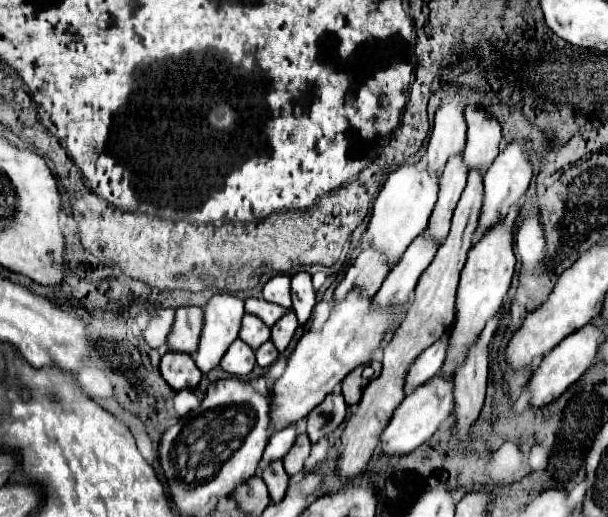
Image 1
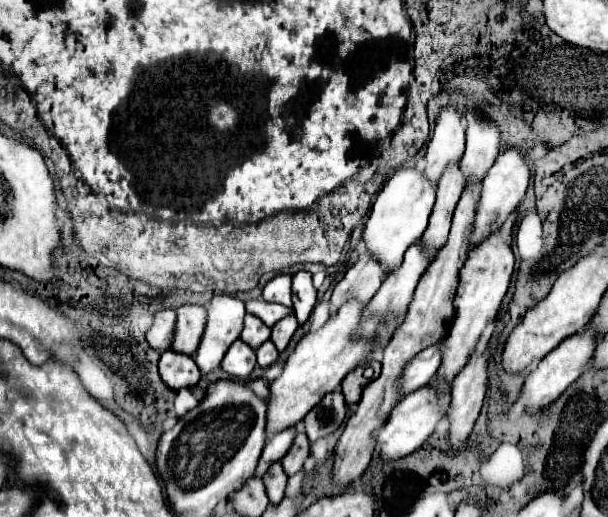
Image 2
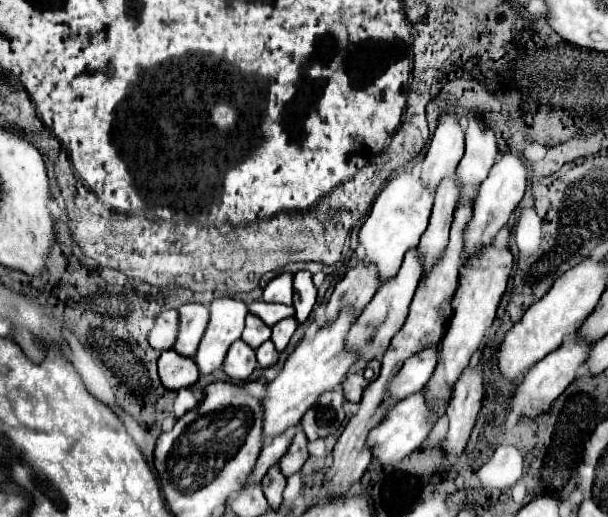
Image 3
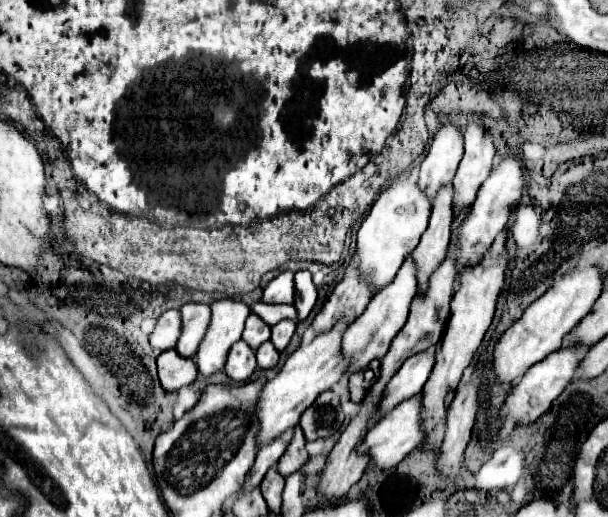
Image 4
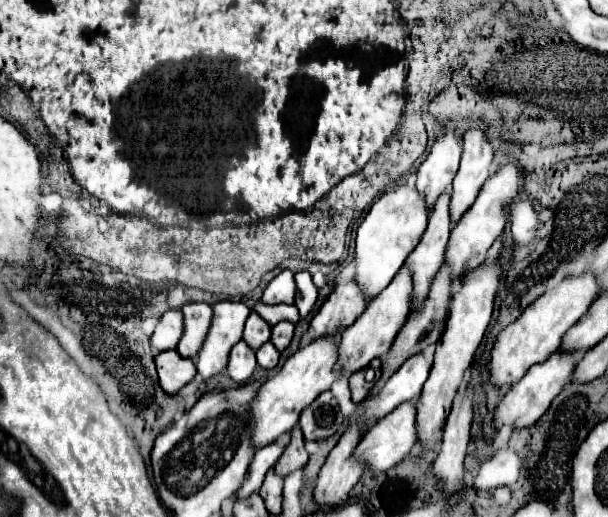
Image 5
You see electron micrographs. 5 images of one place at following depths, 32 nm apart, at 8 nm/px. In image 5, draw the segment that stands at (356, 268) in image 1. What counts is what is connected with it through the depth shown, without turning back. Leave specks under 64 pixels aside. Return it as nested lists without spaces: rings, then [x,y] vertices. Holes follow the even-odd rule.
[[[354,280],[338,286],[328,300],[322,304],[318,314],[312,318],[308,336],[312,340],[336,332],[336,328],[344,330],[356,322],[356,318],[364,312],[366,302],[360,294],[360,288],[354,284]]]

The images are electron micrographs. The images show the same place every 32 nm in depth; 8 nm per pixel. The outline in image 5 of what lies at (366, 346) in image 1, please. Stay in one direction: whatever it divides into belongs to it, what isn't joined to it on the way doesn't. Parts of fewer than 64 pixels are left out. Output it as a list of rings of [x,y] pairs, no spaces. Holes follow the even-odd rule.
[[[324,336],[300,348],[294,356],[290,356],[284,362],[282,370],[276,376],[268,378],[258,388],[250,404],[250,412],[254,418],[254,426],[252,426],[254,448],[272,444],[278,436],[282,436],[284,432],[290,432],[298,422],[300,412],[306,406],[310,406],[318,398],[318,394],[322,394],[324,390],[330,390],[330,384],[336,380],[336,374],[332,370],[336,364],[336,358],[338,358],[338,336]]]

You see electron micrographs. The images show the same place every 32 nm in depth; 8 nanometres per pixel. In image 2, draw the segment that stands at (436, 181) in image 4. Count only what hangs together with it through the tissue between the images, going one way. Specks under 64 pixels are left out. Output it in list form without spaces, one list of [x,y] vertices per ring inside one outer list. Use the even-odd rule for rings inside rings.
[[[446,106],[436,118],[434,134],[426,148],[424,176],[438,184],[440,176],[464,154],[464,124],[462,114],[454,106]]]

